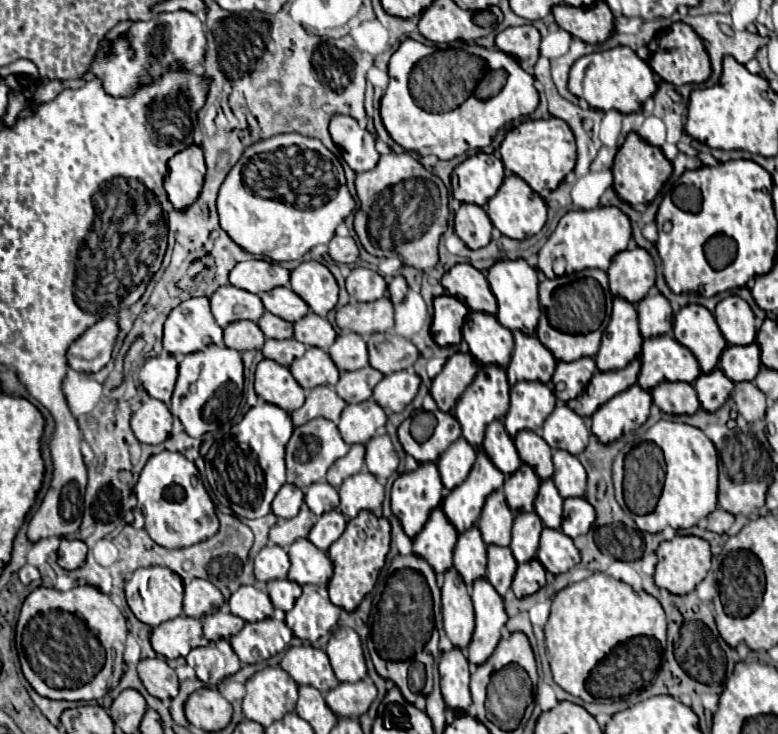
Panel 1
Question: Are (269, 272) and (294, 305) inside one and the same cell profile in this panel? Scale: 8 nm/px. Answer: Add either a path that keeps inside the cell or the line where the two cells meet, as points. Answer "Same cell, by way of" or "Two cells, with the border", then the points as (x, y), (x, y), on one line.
Two cells, with the border (259, 296), (260, 294), (266, 293), (267, 291), (271, 291), (271, 289), (274, 289), (275, 287), (290, 286)

